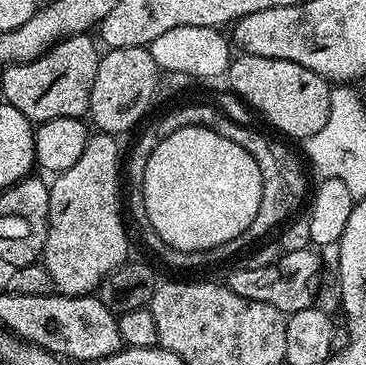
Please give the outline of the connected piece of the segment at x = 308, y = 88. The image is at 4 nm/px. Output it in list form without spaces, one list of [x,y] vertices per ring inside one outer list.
[[[244,53],[229,64],[226,82],[249,105],[257,109],[270,124],[285,133],[285,138],[306,139],[330,119],[330,95],[333,86],[314,71],[286,59],[266,59],[262,55]]]

